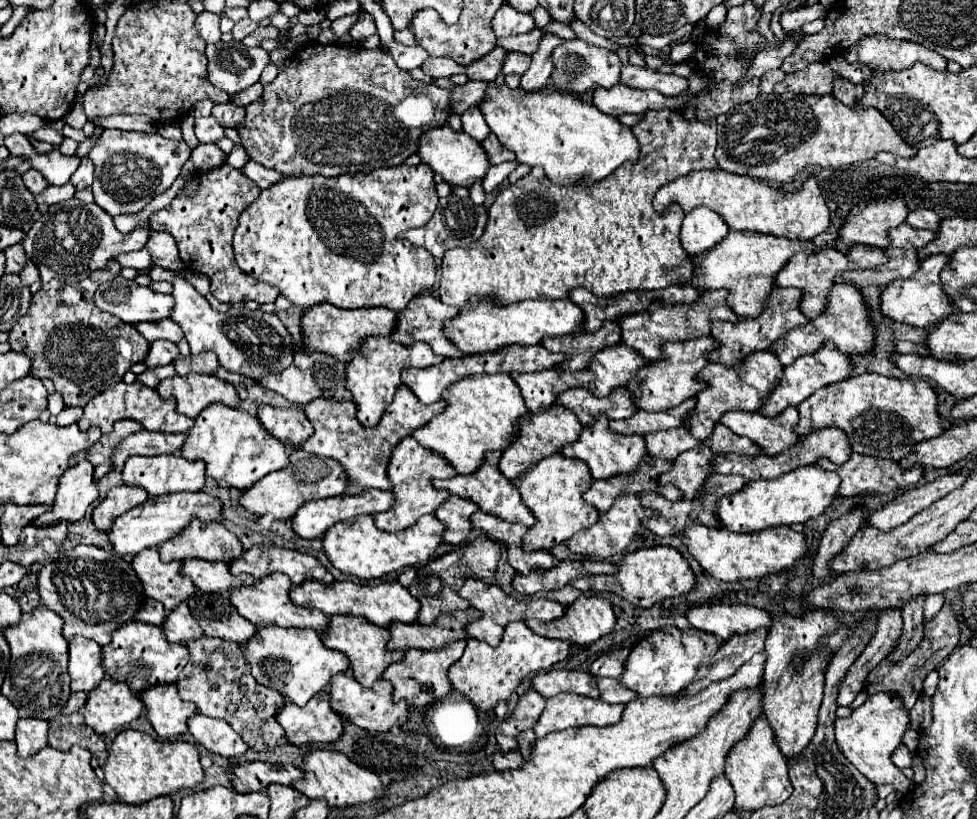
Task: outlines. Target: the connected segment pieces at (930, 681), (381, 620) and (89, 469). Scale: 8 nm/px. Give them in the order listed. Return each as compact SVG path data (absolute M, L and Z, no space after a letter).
M937 670L931 671L923 682L923 693L932 697L936 691L939 682L939 675Z
M321 583L321 603L297 603L297 605L307 605L307 607L321 607L323 613L327 615L355 615L355 617L365 617L369 623L389 629L391 623L401 621L401 623L413 623L419 615L419 603L411 597L411 593L399 585L399 583L377 583L377 585L361 585L361 583L333 583L333 585L323 585Z
M81 461L79 465L63 473L63 479L59 479L59 489L57 489L53 509L43 513L37 521L32 522L32 525L45 527L61 521L75 523L83 519L83 515L87 513L87 507L97 499L99 499L99 491L93 479L93 465L87 461Z

